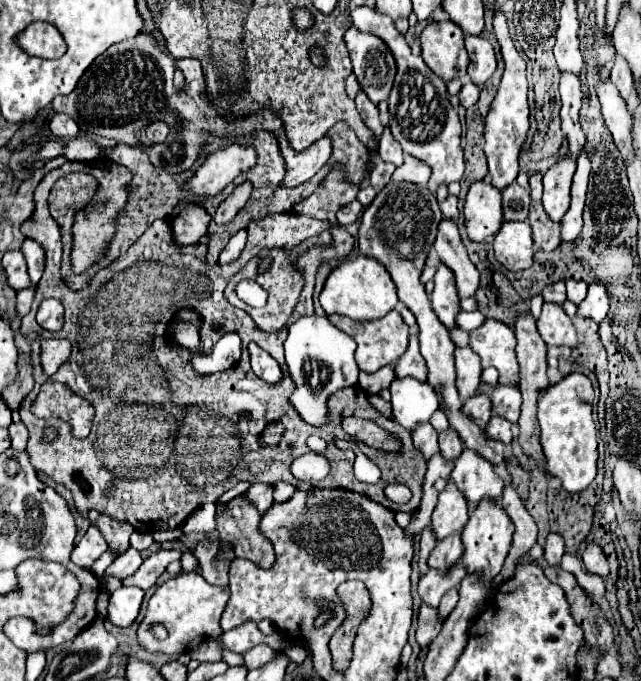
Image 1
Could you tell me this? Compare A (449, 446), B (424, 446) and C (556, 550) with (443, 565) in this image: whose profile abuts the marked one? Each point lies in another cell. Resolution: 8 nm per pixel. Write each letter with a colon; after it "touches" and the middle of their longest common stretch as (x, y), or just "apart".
A: apart
B: apart
C: apart

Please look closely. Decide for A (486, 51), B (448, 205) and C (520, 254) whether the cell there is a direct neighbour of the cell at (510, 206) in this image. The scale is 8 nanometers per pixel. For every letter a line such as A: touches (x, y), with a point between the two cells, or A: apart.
A: apart
B: apart
C: touches (514, 220)

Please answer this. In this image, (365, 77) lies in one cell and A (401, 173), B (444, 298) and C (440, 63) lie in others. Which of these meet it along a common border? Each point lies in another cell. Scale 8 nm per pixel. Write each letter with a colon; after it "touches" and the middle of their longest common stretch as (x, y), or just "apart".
A: apart
B: apart
C: apart

